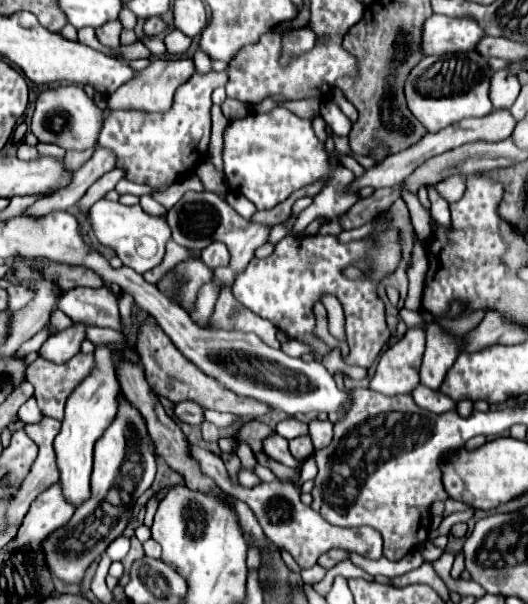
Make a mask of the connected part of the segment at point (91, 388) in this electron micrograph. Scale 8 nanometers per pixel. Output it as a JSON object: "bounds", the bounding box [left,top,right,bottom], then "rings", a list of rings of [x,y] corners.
{"bounds":[54,345,120,507],"rings":[[[116,345],[96,347],[96,367],[88,379],[84,379],[76,391],[68,397],[66,403],[66,417],[62,421],[62,431],[54,439],[54,451],[56,451],[56,467],[60,473],[60,485],[66,501],[72,507],[80,507],[84,501],[90,499],[90,475],[92,475],[92,447],[96,439],[100,439],[104,427],[112,421],[112,415],[116,415],[116,391],[120,391],[114,363],[112,363],[112,349]]]}

